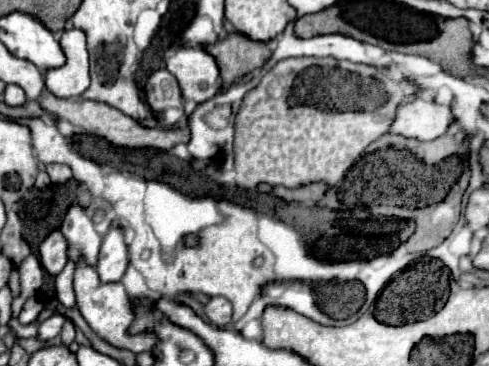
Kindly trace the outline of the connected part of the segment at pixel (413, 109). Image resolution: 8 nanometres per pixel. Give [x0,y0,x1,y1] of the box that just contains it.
[389,96,453,140]

